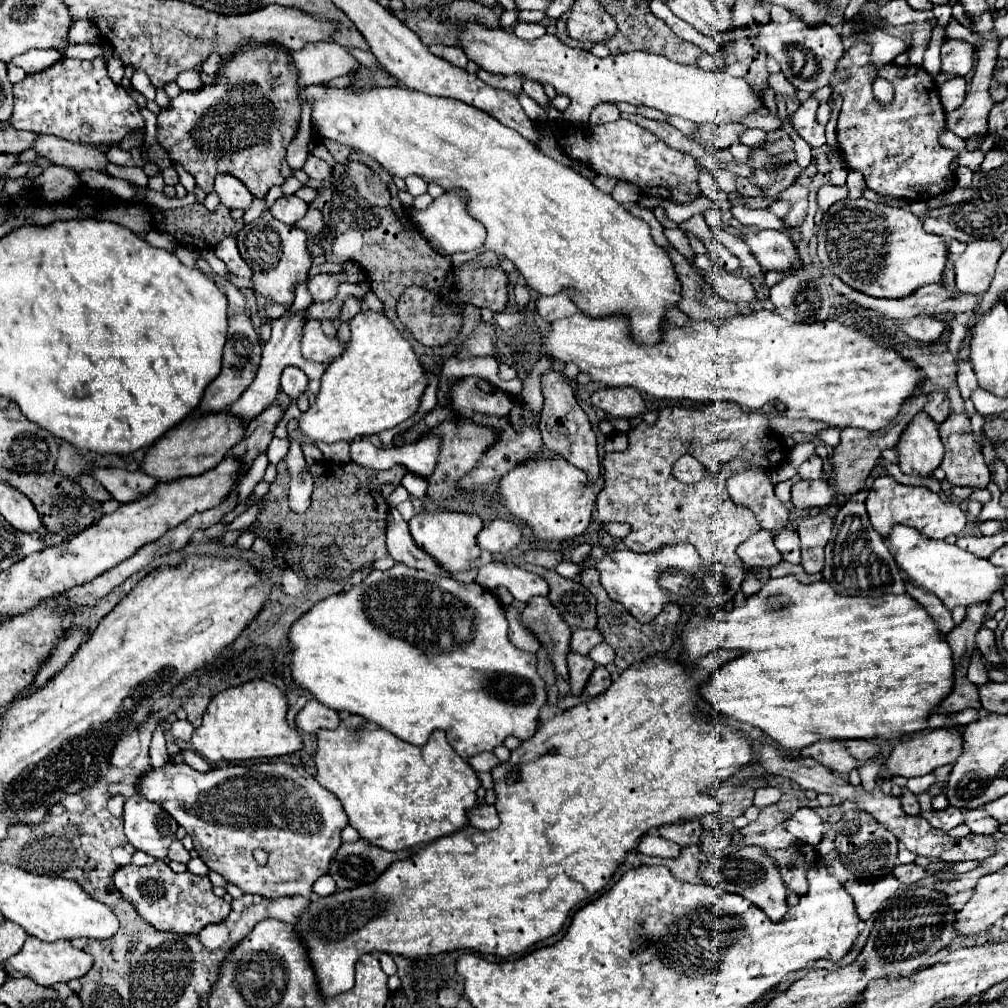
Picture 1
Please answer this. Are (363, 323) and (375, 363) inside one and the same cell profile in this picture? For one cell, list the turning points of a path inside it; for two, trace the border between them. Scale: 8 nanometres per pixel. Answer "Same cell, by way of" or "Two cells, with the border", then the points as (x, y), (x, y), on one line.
Same cell, by way of (373, 363)

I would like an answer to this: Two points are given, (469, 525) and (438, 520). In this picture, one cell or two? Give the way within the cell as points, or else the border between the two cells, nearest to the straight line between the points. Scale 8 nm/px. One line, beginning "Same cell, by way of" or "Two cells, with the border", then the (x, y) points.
Same cell, by way of (454, 519)

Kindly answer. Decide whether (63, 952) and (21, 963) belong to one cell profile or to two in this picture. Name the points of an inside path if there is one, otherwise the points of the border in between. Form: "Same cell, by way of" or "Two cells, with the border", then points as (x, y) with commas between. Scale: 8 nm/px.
Same cell, by way of (38, 959)

